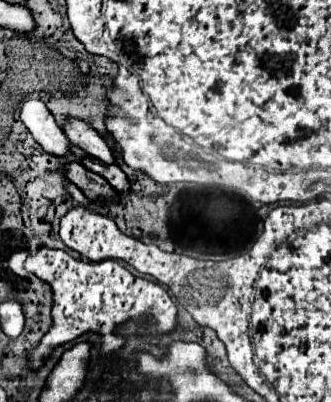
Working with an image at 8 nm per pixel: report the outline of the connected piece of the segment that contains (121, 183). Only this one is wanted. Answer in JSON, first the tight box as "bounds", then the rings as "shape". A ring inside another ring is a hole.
{"bounds":[82,156,128,192],"shape":[[[86,156],[84,160],[82,160],[82,164],[88,168],[88,170],[92,170],[92,172],[98,172],[100,176],[104,176],[106,180],[108,180],[108,184],[116,190],[116,192],[128,192],[128,178],[126,178],[126,174],[116,166],[116,164],[104,164],[104,162],[100,162],[100,160],[94,160],[92,156]]]}

